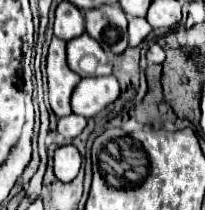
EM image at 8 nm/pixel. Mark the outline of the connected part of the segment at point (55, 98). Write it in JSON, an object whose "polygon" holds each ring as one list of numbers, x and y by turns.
{"polygon":[[52,37,48,59,46,59,46,73,48,73,48,95,50,95,50,107,58,117,70,115,70,95,78,81,82,79,78,73,74,73,66,63,66,41]]}

